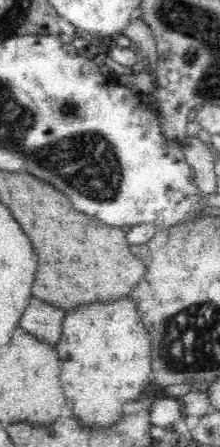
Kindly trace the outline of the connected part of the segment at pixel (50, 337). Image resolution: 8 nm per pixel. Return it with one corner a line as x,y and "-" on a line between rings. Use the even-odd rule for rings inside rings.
32,299
28,303
28,311
24,313
20,325
22,329
36,339
50,344
57,350
60,362
59,380
63,389
65,401
72,403
72,418
77,419
82,426
97,430
111,428
118,425
124,417
123,407
130,401
137,401
142,397
146,387
152,382
150,367
150,337
136,315
136,307
128,299
120,299
114,303
98,303
98,305
84,305
70,313
56,309
54,305
42,303

